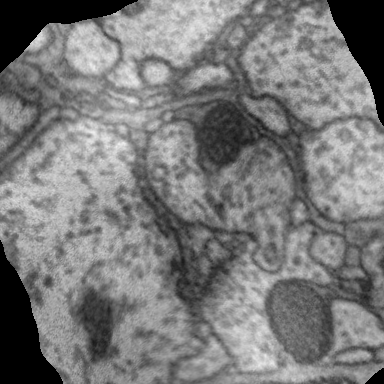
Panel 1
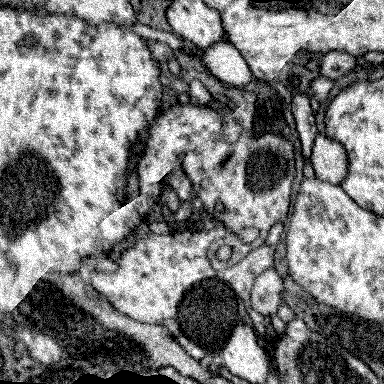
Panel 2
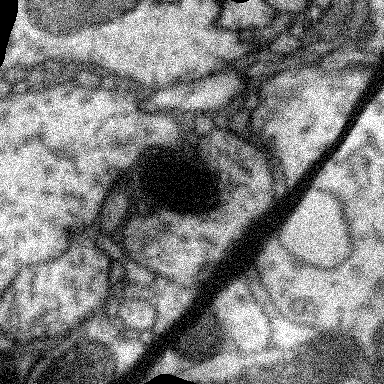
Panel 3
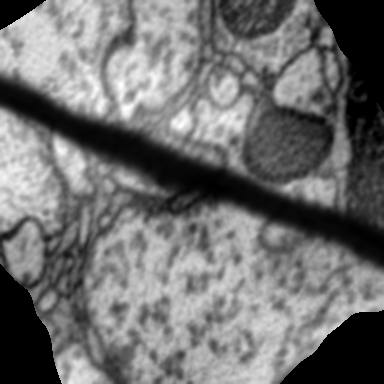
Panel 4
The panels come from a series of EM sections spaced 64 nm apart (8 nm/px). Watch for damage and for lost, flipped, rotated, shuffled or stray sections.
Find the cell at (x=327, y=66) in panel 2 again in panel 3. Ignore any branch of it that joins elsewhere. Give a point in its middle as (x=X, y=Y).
(x=88, y=77)

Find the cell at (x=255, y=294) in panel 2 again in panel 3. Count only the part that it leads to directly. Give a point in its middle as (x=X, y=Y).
(x=139, y=314)

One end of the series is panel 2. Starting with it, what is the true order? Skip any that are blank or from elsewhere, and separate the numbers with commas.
2, 1, 4, 3

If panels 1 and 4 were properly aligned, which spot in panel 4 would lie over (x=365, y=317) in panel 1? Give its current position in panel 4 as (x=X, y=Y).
(x=295, y=63)

